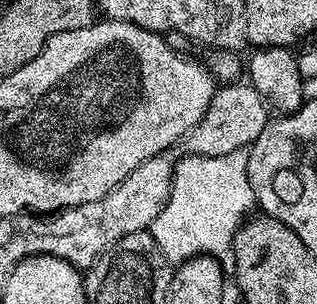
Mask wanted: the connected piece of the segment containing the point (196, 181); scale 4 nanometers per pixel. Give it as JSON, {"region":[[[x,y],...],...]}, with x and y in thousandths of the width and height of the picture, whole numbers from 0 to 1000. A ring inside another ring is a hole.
{"region":[[[779,493],[713,503],[700,516],[580,510],[558,520],[536,641],[498,714],[486,714],[473,757],[486,793],[546,872],[618,839],[666,839],[707,859],[729,842],[744,760],[798,681]]]}

